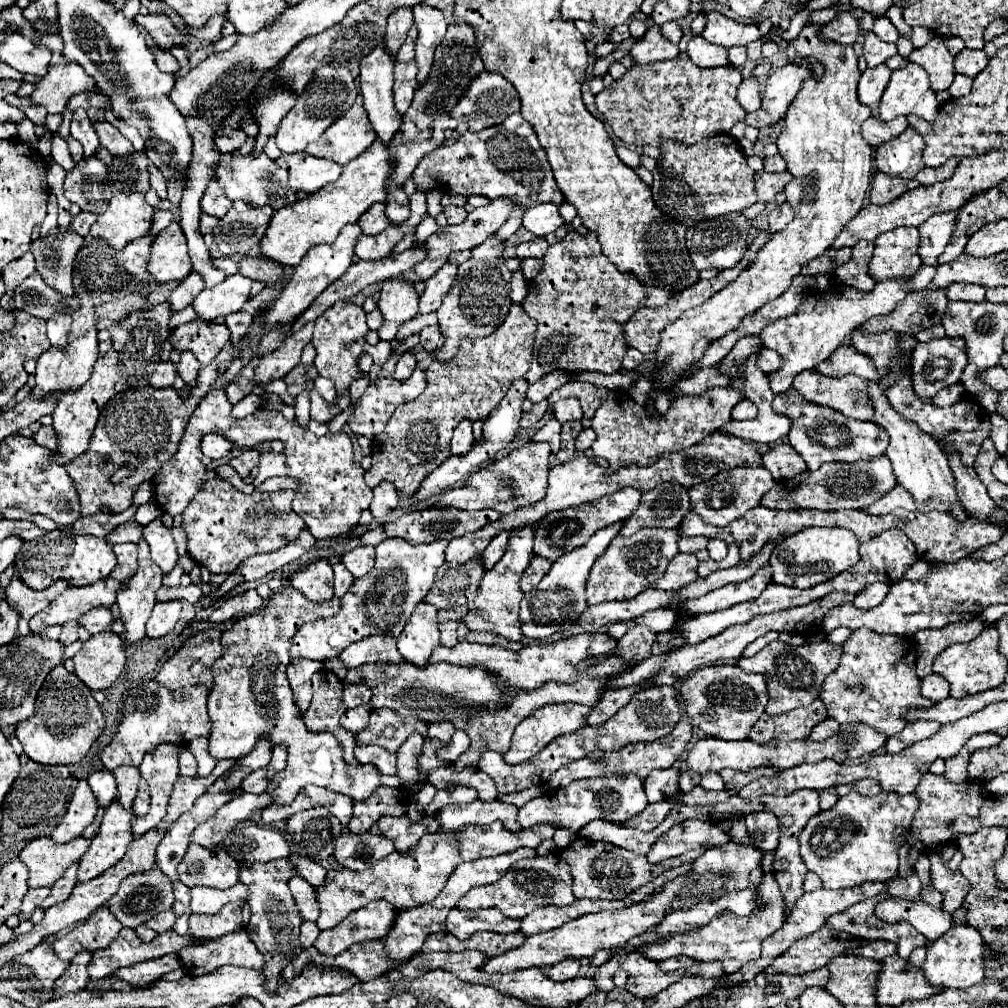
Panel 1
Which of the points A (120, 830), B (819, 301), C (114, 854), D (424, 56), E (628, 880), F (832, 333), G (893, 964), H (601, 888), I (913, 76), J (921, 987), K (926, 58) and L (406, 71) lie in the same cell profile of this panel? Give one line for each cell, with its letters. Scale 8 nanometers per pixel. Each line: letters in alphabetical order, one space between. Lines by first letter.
A C
B F
D
E H
G J
I
K
L

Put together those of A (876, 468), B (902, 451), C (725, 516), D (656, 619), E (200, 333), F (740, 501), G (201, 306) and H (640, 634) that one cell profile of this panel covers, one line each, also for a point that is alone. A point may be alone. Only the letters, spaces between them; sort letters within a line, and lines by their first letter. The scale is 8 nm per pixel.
A
B
C F
D
E
G
H

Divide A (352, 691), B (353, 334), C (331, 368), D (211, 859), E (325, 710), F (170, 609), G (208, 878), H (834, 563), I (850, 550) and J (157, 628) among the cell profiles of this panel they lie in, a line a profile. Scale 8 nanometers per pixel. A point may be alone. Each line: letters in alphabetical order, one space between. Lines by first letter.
A
B C
D G
E
F J
H I

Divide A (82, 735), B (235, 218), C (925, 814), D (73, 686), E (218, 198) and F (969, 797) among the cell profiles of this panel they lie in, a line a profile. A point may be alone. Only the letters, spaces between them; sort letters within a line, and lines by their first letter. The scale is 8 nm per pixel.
A D
B
C F
E

